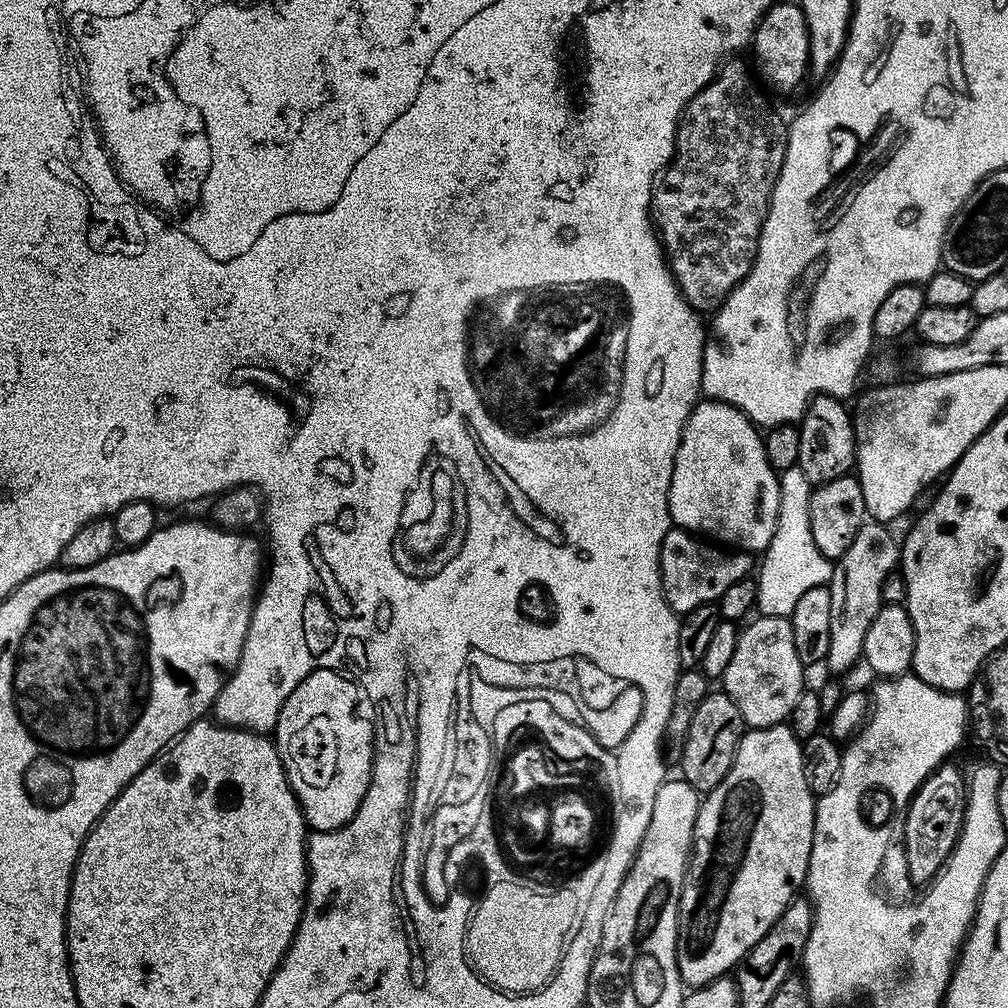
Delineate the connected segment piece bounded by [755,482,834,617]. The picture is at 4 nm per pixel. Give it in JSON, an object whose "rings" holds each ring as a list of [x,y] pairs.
{"rings":[[[788,482],[781,483],[780,486],[780,513],[778,514],[778,526],[774,530],[774,538],[770,542],[770,546],[762,553],[761,562],[758,564],[758,572],[760,568],[760,578],[756,583],[756,603],[755,607],[758,609],[759,615],[762,616],[786,616],[791,617],[794,606],[798,603],[798,598],[802,598],[802,594],[806,594],[806,590],[814,590],[814,586],[825,586],[832,579],[832,569],[834,567],[833,561],[828,560],[818,550],[818,546],[814,546],[814,534],[810,534],[810,494],[812,493],[813,485],[807,482],[799,482],[800,484],[788,484]]]}

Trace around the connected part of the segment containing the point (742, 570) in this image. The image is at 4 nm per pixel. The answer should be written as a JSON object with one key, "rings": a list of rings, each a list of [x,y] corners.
{"rings":[[[669,527],[660,547],[660,577],[666,602],[673,612],[683,614],[703,604],[719,601],[730,586],[749,579],[748,571],[751,568],[753,571],[754,568],[754,560],[752,564],[751,559],[753,557],[747,551],[729,550],[727,547],[705,542],[693,533],[685,532],[683,528]]]}

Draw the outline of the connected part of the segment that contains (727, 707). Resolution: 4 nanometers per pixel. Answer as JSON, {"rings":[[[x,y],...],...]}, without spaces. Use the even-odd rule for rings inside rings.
{"rings":[[[722,690],[709,691],[702,706],[698,706],[698,710],[694,710],[694,722],[690,722],[690,730],[686,734],[686,746],[678,761],[678,767],[684,771],[681,772],[683,780],[701,794],[707,794],[716,789],[718,782],[722,782],[722,778],[726,778],[745,731],[746,725],[736,703]]]}

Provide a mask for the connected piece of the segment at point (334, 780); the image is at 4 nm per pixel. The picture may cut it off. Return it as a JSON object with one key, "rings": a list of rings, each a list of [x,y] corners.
{"rings":[[[315,668],[305,680],[294,686],[278,714],[274,743],[284,763],[288,784],[304,809],[304,822],[312,832],[333,832],[350,823],[362,806],[362,798],[366,798],[366,788],[372,781],[374,724],[356,713],[356,692],[357,685],[343,671]]]}

